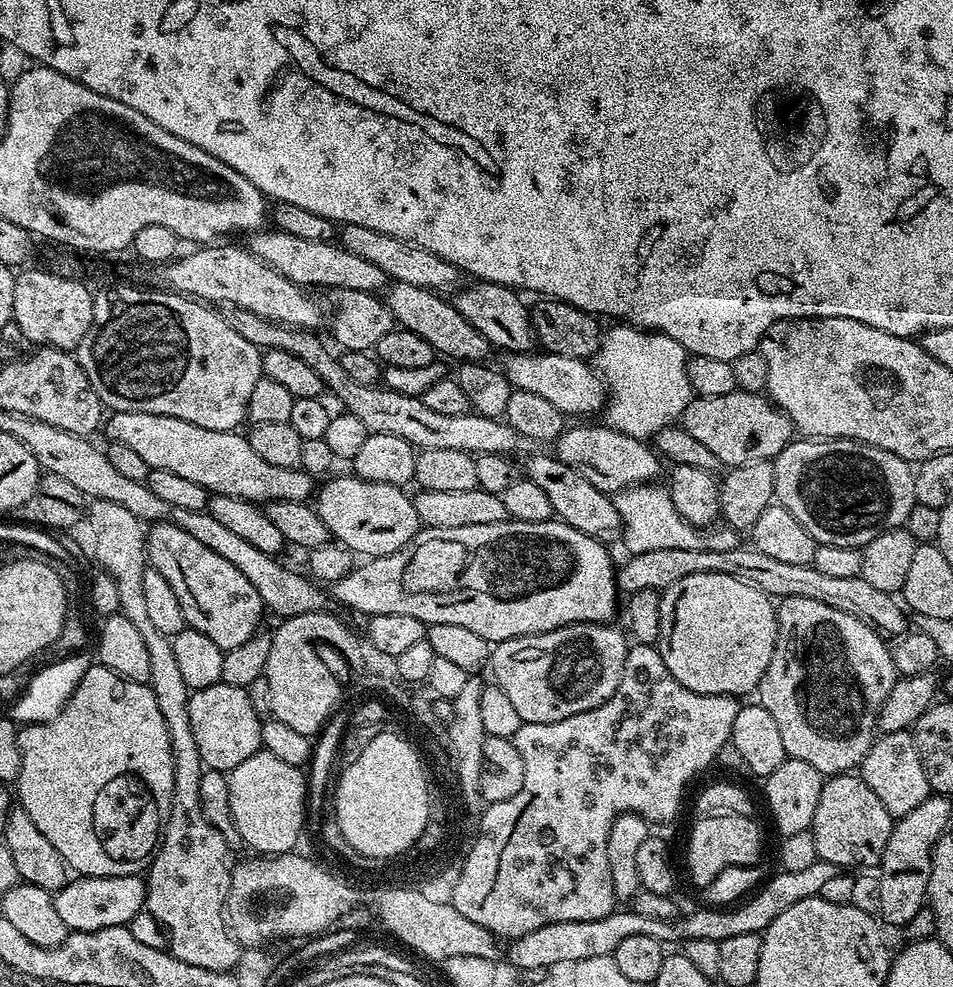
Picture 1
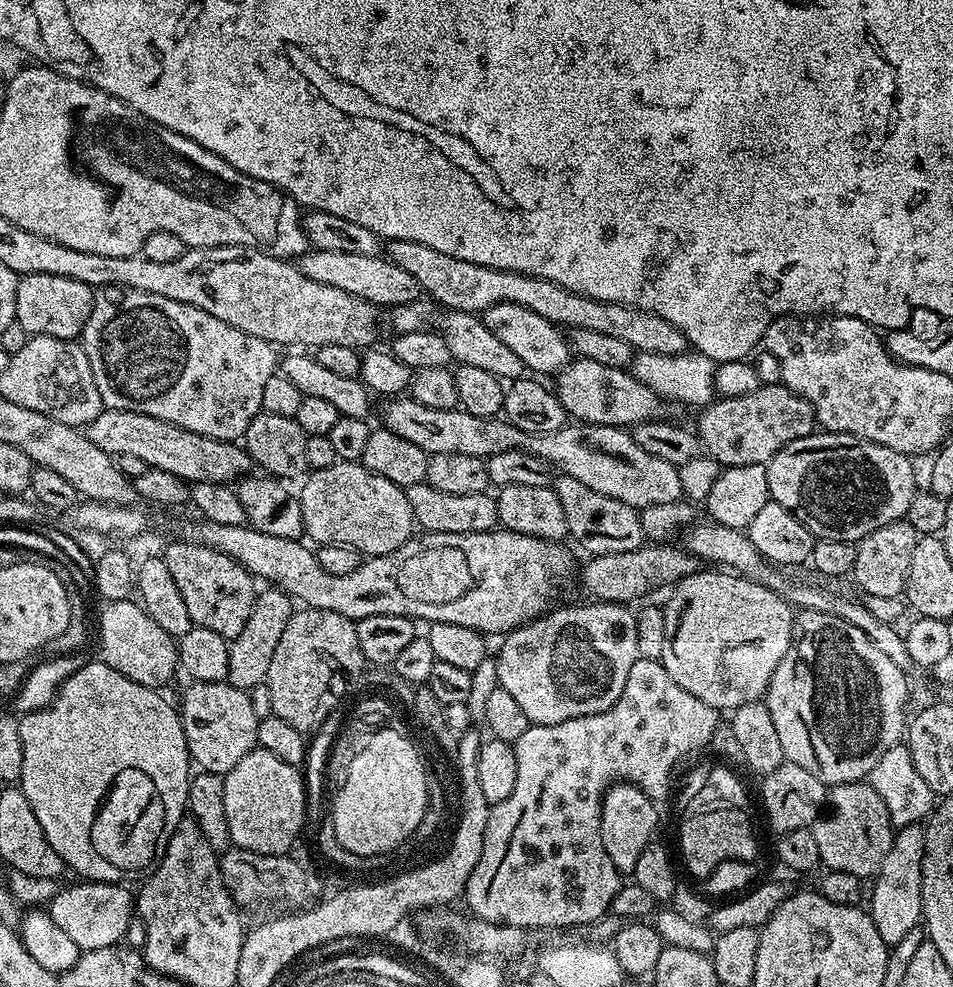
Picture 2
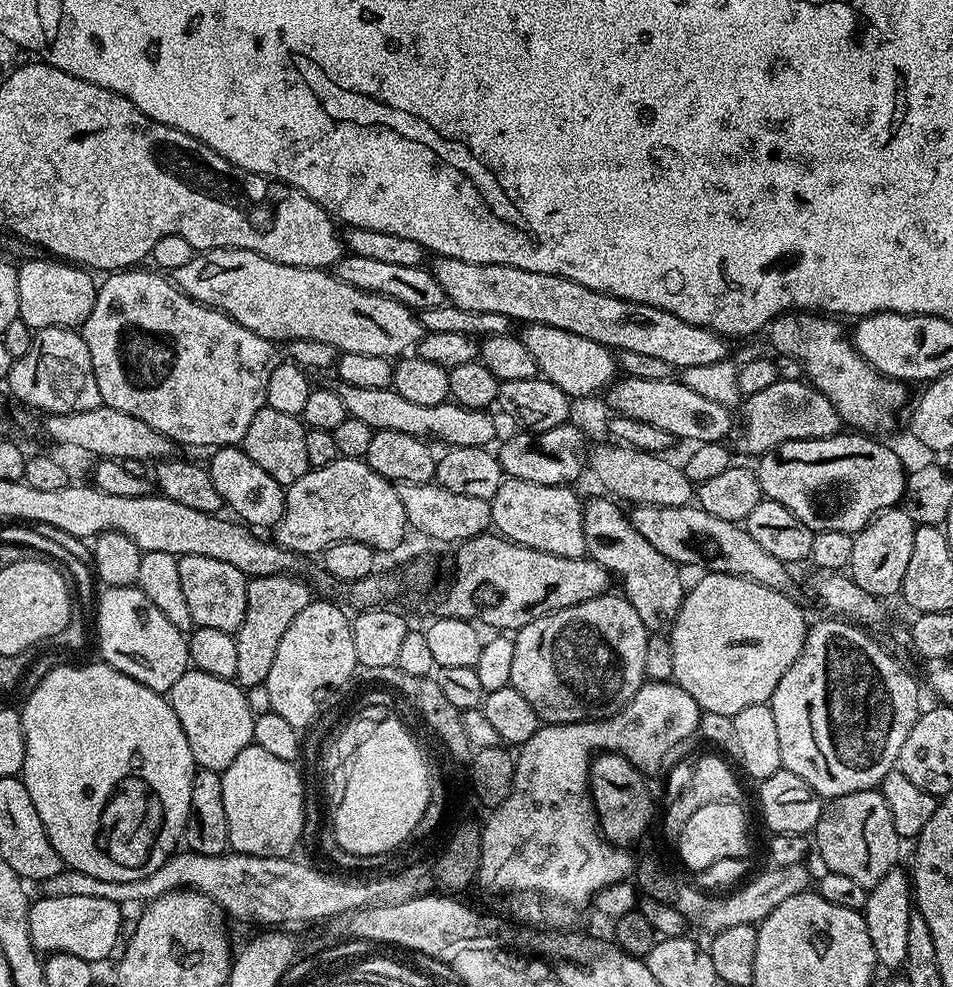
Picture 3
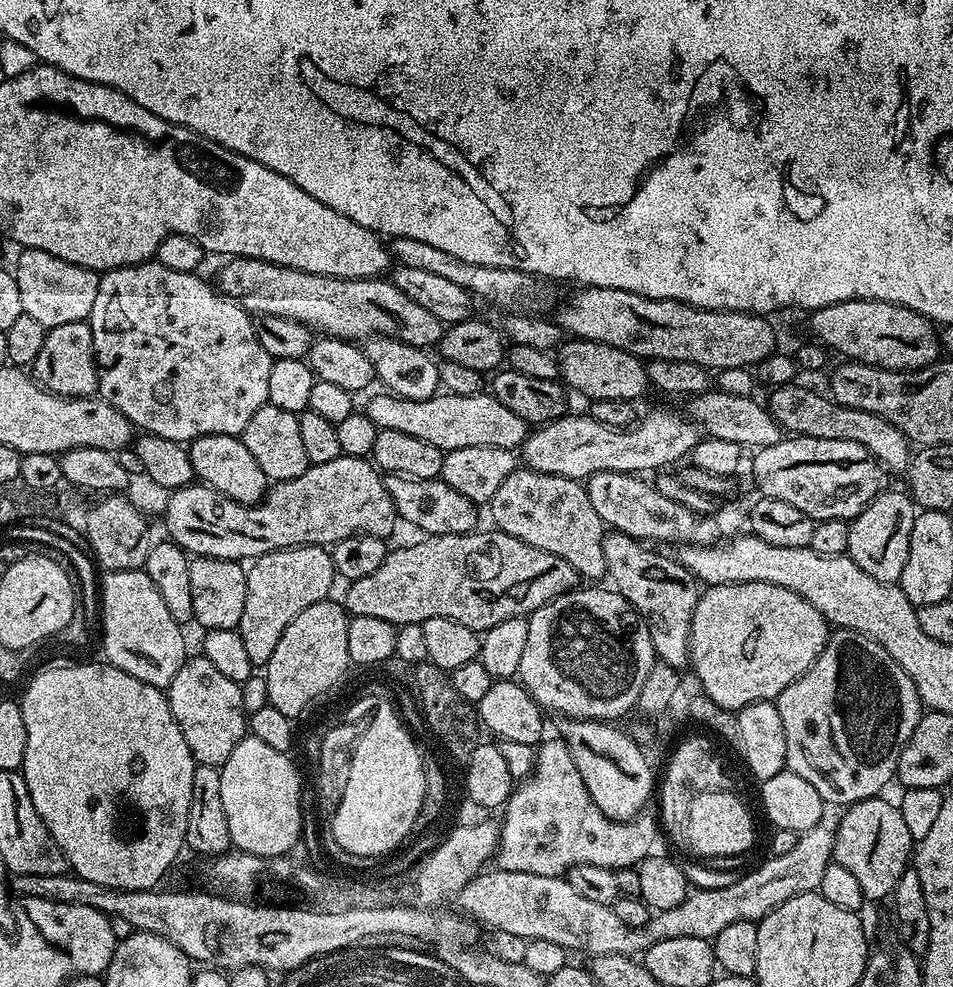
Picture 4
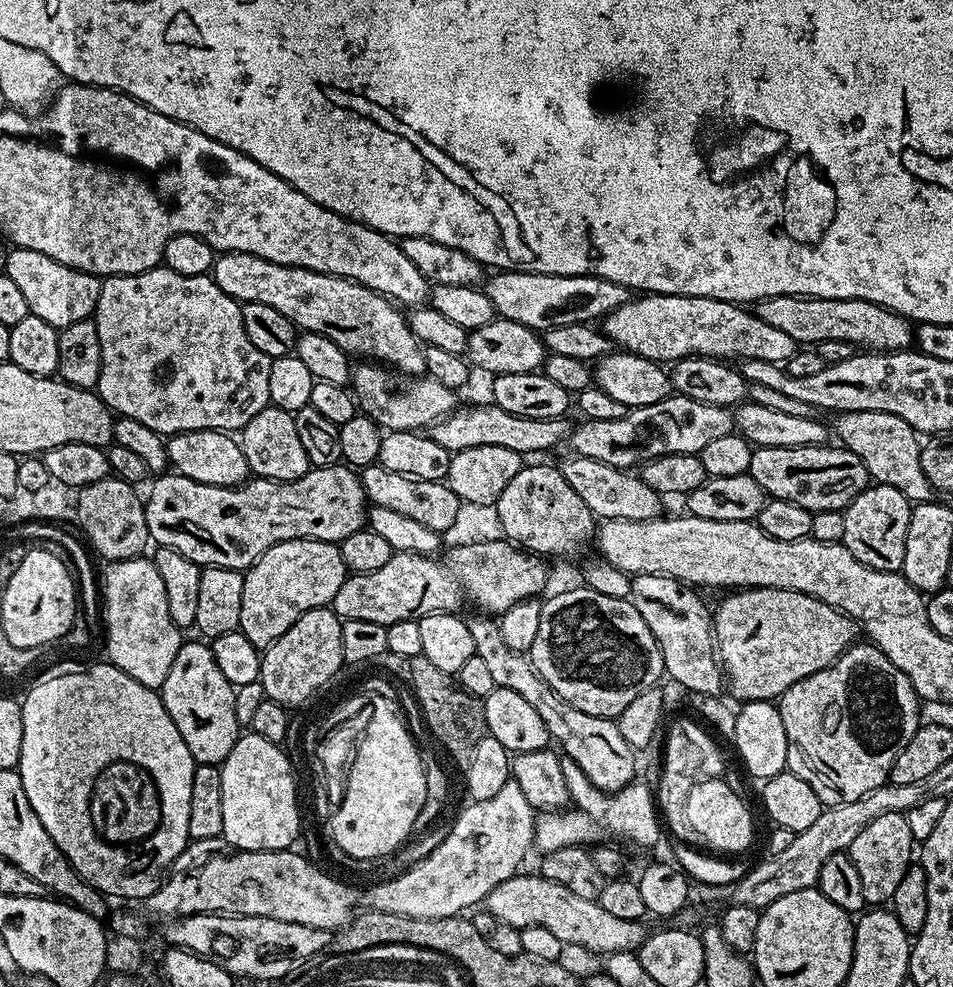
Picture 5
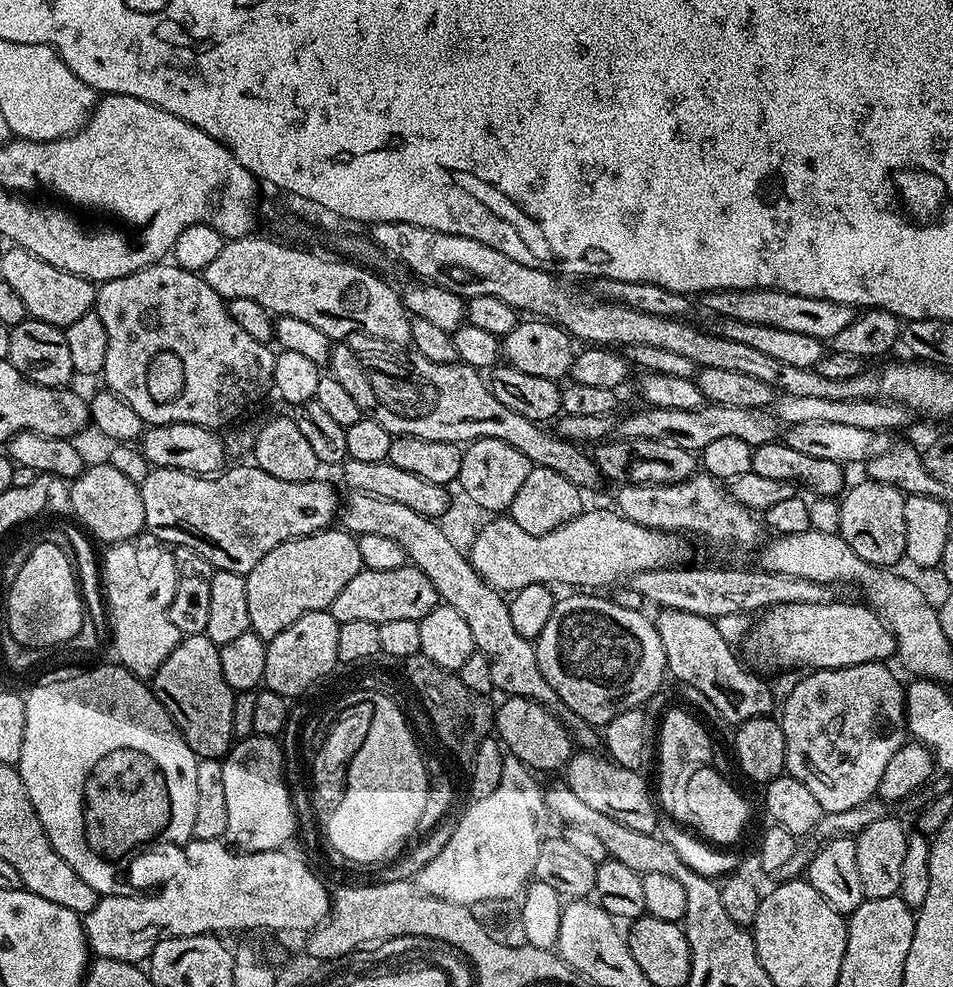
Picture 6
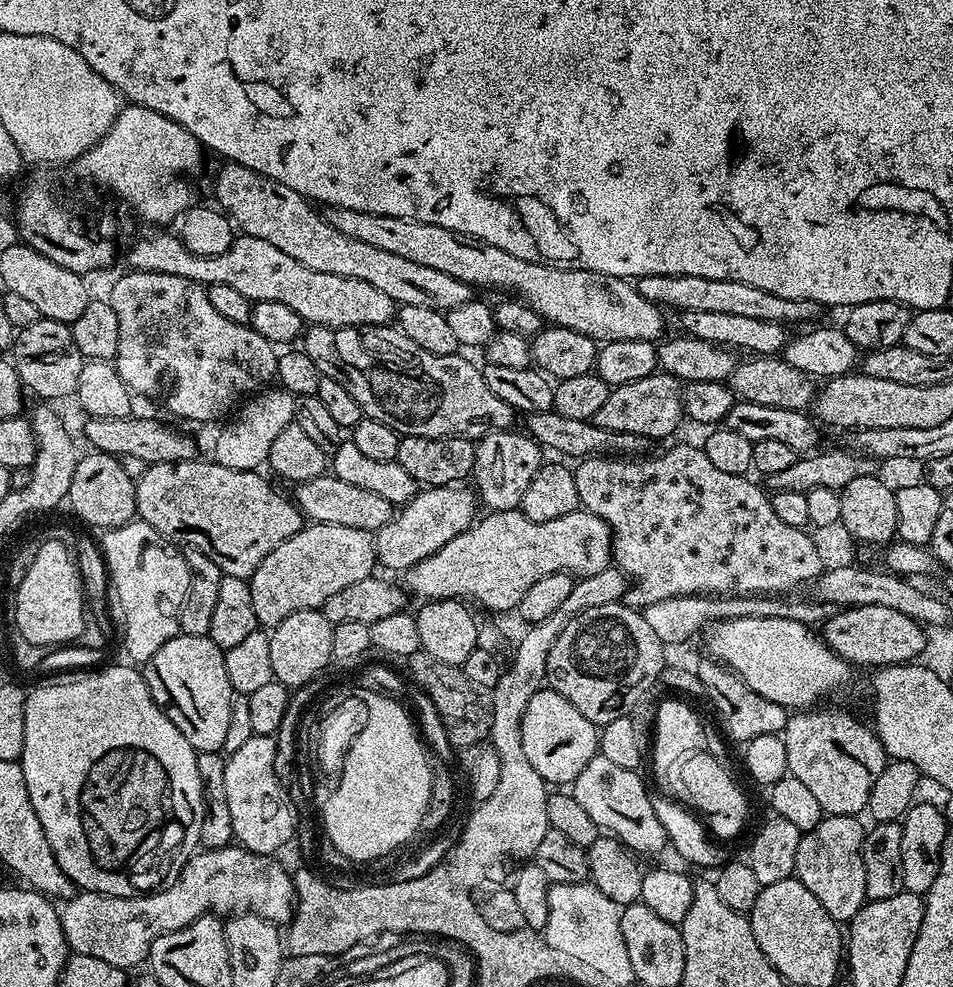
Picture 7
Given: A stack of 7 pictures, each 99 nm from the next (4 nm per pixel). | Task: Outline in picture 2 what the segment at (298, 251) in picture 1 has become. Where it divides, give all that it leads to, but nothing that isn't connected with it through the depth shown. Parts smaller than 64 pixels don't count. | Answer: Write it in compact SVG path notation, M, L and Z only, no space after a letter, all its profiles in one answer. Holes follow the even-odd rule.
M309 247L307 252L298 257L298 267L302 274L306 274L306 278L322 282L322 286L346 290L346 294L354 294L354 298L362 298L380 310L391 310L394 306L402 306L402 302L414 302L422 296L417 279L384 254L346 254Z

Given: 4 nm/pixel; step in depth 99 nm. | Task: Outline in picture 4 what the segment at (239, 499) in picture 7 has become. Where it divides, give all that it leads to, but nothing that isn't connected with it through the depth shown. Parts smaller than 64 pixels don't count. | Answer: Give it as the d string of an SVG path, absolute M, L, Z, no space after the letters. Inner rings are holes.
M341 454L338 458L334 458L334 462L313 464L305 472L298 474L298 478L290 478L289 480L281 480L273 483L268 491L265 492L264 499L259 504L239 504L230 498L226 498L221 492L216 492L212 488L209 488L207 484L201 484L199 482L187 484L185 488L173 488L167 493L167 496L168 501L164 504L164 528L168 531L165 532L167 539L171 540L173 544L179 544L185 552L191 554L193 557L217 556L223 560L251 562L257 556L277 552L283 548L297 548L298 546L306 546L307 544L331 546L347 536L383 536L388 538L391 537L390 534L395 530L396 524L398 525L396 507L384 485L384 476L381 475L371 459L362 456L346 456Z

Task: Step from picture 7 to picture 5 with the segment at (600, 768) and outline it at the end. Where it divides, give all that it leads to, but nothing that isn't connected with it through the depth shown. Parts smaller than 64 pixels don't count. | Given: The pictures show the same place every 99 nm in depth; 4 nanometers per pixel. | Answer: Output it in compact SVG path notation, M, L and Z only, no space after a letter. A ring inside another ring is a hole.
M561 755L560 761L562 774L566 778L569 801L574 808L576 804L580 812L557 810L537 815L534 841L537 853L562 850L566 846L592 846L605 838L612 838L608 836L617 836L620 840L629 840L630 843L641 844L644 848L659 842L661 817L658 815L658 800L653 789L651 792L648 788L629 786L620 792L603 792L590 782L590 778L586 778L586 774L582 774L580 767L570 757Z

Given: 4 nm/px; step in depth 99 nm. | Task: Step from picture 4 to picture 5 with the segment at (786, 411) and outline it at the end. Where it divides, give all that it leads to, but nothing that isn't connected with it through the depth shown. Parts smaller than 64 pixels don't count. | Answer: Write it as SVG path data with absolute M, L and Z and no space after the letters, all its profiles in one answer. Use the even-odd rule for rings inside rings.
M842 412L831 421L830 428L843 447L848 448L866 466L869 477L875 483L894 486L913 505L926 504L933 499L934 489L930 478L926 478L926 470L922 470L921 437L910 426L910 422L902 422L898 414L882 414L881 412Z

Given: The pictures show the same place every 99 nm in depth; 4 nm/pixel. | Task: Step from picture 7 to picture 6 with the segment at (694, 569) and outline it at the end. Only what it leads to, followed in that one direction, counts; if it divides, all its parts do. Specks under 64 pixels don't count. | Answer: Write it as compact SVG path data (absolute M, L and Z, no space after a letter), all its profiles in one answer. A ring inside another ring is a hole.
M697 474L677 484L620 484L617 487L615 511L626 517L630 522L638 522L638 526L653 528L659 532L685 534L693 532L720 548L752 548L761 543L760 528L762 520L757 513L752 512L742 502L738 502L728 494L727 487L721 481L707 474Z

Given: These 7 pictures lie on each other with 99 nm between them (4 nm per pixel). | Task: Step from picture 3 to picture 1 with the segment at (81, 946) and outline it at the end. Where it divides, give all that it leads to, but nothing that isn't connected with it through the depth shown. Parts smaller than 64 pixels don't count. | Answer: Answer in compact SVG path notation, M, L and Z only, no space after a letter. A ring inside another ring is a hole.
M81 876L69 879L61 892L55 893L58 918L73 932L106 930L110 926L127 926L134 914L145 911L146 884L140 876Z

